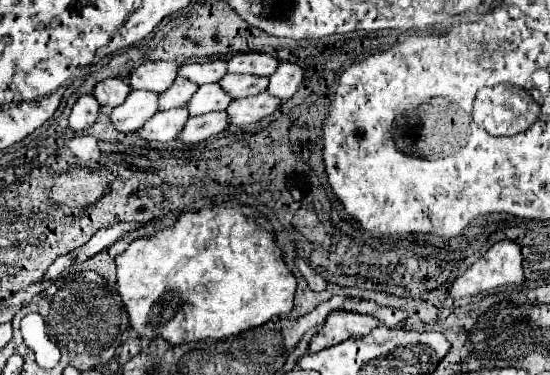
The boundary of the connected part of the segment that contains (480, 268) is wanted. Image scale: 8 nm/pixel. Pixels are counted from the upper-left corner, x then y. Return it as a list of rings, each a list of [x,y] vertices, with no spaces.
[[[513,241],[495,243],[479,261],[475,261],[461,277],[451,285],[449,295],[453,299],[477,295],[491,291],[503,285],[521,285],[523,267],[521,267],[521,247]]]

